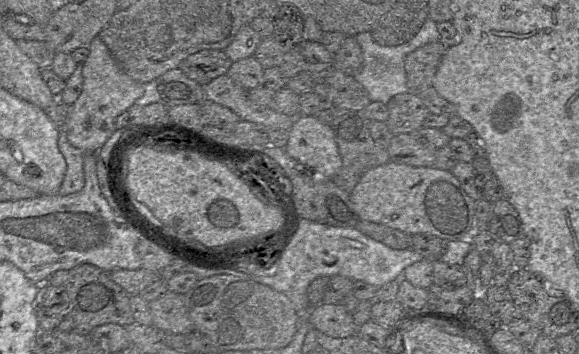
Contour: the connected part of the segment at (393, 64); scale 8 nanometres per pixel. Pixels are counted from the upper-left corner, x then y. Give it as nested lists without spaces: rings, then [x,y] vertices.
[[[431,19],[424,23],[411,40],[399,46],[382,46],[373,39],[371,32],[363,32],[354,37],[363,54],[362,66],[354,78],[365,88],[370,101],[380,101],[384,104],[395,95],[409,91],[405,72],[407,55],[425,44],[440,41],[437,23]]]

